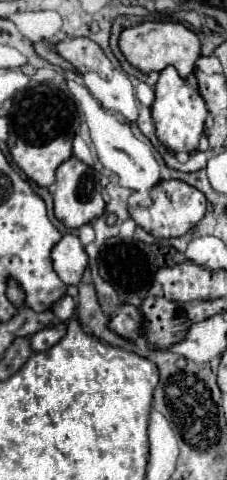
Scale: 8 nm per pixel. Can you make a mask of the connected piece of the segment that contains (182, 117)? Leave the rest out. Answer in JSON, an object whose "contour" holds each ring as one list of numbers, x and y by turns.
{"contour":[[167,67,159,73,159,81,155,85,155,103,151,107,151,115,155,121,155,133,159,141,171,153,193,153,199,147,199,139,205,131,207,107,197,89,193,89,173,67]]}

